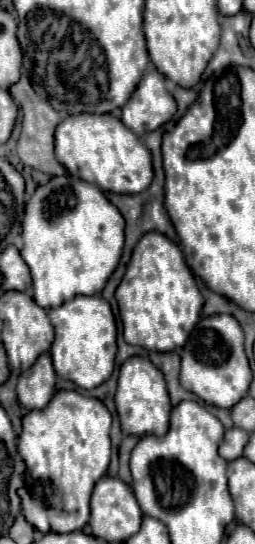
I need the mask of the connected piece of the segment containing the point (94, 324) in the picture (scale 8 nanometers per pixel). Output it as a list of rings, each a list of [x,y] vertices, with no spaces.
[[[78,295],[72,301],[66,301],[62,307],[50,309],[48,317],[56,329],[56,339],[50,347],[56,375],[76,383],[82,389],[94,389],[100,383],[104,383],[114,371],[116,333],[118,333],[110,303],[100,295],[92,297]]]

